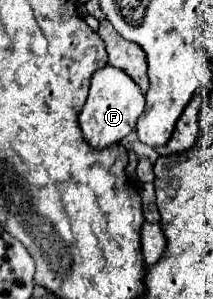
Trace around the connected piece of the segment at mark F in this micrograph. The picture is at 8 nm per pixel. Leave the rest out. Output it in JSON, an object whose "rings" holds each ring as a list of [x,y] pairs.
{"rings":[[[106,65],[92,77],[88,99],[82,111],[78,113],[78,125],[84,133],[86,143],[92,149],[102,151],[110,145],[120,143],[136,127],[136,121],[142,115],[142,111],[144,111],[144,93],[138,89],[138,85],[122,69]]]}

